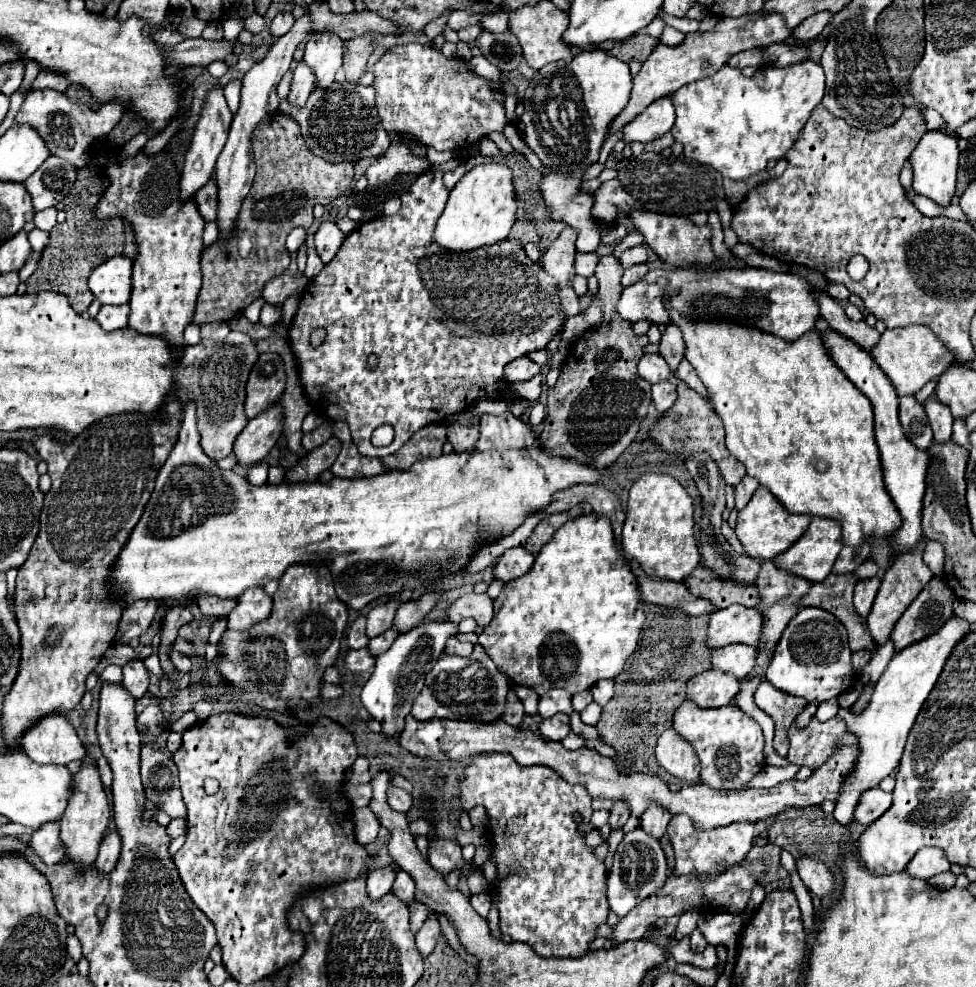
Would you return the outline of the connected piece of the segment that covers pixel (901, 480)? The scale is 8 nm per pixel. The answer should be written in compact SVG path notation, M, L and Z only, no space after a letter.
M833 329L821 331L821 339L825 339L825 349L829 351L831 361L845 373L845 377L871 401L873 411L875 411L875 437L877 437L877 445L881 451L881 463L883 463L883 477L887 483L887 491L891 493L897 509L901 511L901 531L897 531L897 553L907 551L909 547L915 547L921 537L921 501L923 501L923 493L925 493L925 471L927 471L927 461L929 461L929 453L921 451L917 447L913 447L899 425L897 419L897 409L899 409L899 397L895 393L895 387L889 383L887 375L877 367L877 363L873 363L871 355L859 347L857 343L853 343L851 339L839 335Z

